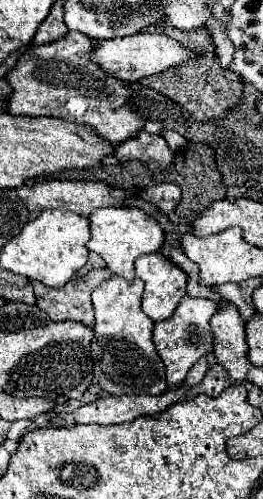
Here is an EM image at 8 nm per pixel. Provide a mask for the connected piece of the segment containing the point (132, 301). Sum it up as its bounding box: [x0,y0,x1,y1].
[93,275,167,395]

